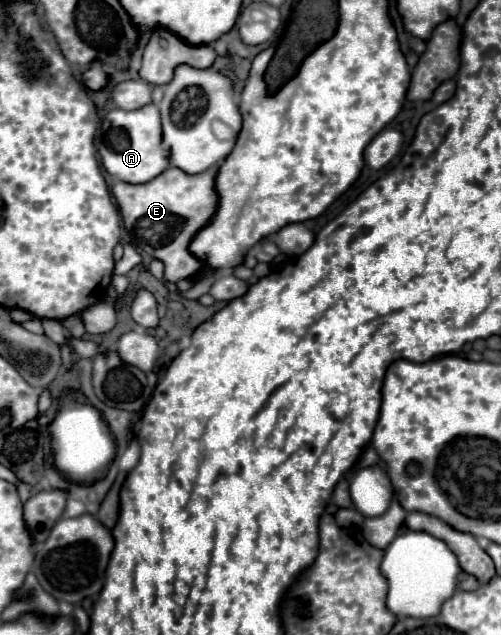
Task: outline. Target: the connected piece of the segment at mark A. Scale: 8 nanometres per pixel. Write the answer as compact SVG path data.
M155 104L131 112L111 110L101 128L105 132L105 140L99 144L101 164L113 178L127 184L145 184L169 166L169 148L163 144L161 116Z

